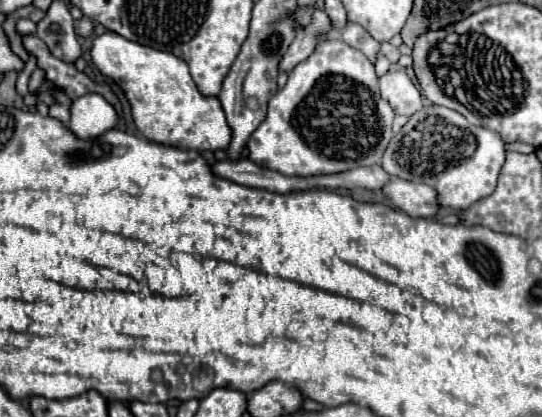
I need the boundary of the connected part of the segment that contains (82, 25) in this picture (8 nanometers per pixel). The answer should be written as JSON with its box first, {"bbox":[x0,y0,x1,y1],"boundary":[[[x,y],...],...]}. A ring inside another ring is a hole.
{"bbox":[75,17,93,37],"boundary":[[[81,17],[79,21],[75,21],[75,33],[79,37],[91,37],[93,35],[93,21],[89,17]]]}

